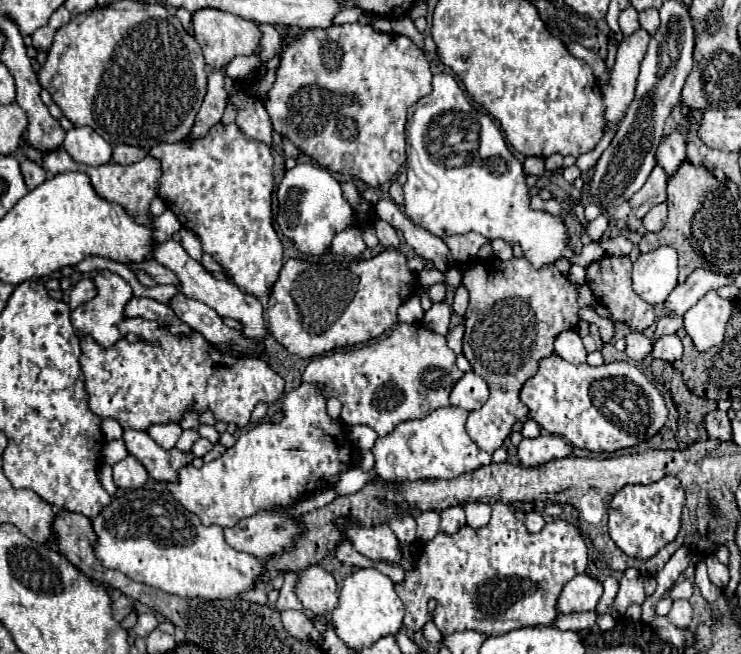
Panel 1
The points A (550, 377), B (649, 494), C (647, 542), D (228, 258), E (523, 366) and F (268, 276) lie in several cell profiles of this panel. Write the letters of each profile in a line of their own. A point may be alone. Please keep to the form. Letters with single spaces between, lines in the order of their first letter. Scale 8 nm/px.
A
B C
D F
E

